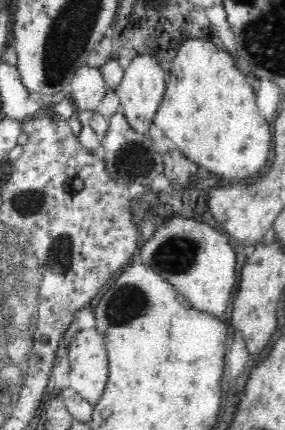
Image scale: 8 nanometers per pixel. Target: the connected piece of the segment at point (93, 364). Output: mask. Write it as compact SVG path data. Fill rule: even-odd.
M84 329L84 331L78 331L74 335L74 339L70 341L68 347L68 361L72 387L78 391L76 396L86 399L95 406L104 391L109 368L105 341L97 329Z

